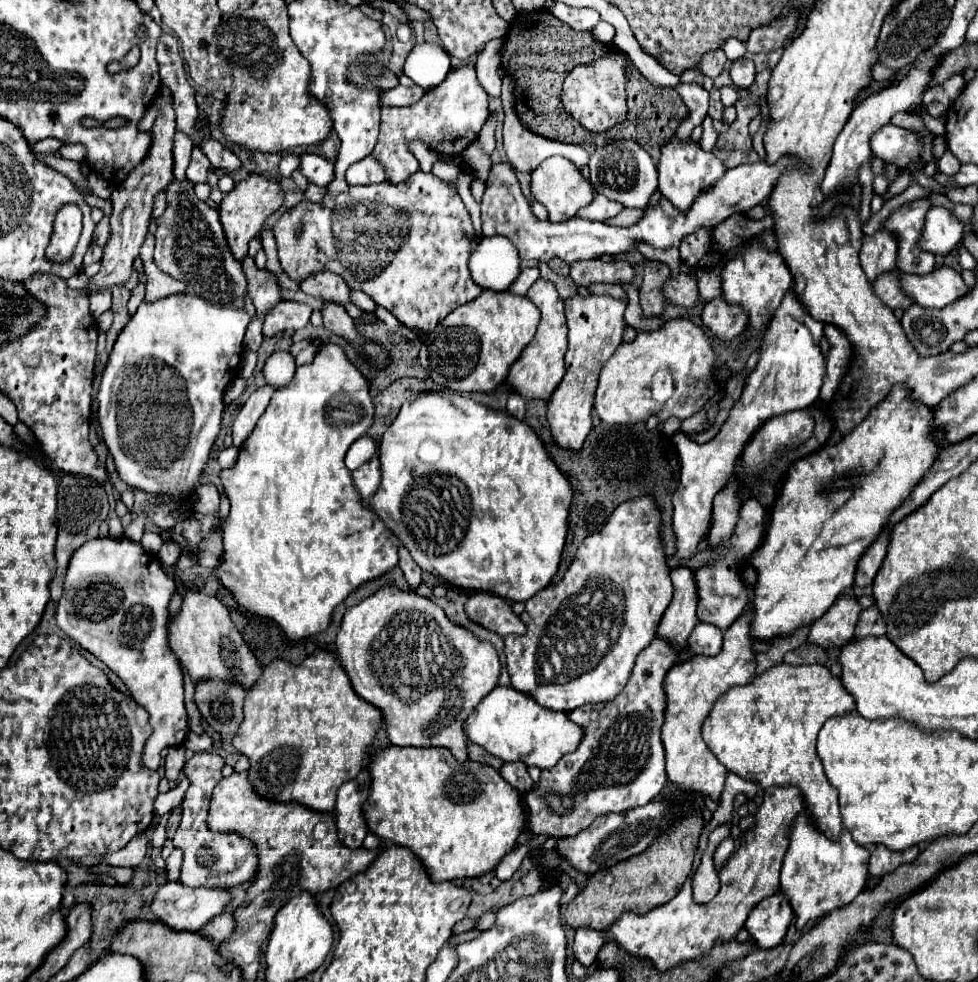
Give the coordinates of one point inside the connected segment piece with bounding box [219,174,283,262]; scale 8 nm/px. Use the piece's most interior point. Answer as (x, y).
(243, 212)

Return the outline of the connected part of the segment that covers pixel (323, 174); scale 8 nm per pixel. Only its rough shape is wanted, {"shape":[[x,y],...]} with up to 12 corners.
{"shape":[[301,154],[299,172],[317,186],[333,180],[333,162]]}

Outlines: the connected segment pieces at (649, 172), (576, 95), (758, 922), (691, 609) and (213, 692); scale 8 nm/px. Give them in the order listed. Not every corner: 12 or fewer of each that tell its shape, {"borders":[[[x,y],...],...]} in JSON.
{"borders":[[[633,140],[601,146],[591,186],[625,208],[645,208],[657,166]],[[625,60],[577,66],[563,108],[589,132],[627,118]],[[777,892],[751,908],[745,928],[759,948],[783,940],[793,910]],[[675,566],[673,600],[657,634],[679,648],[699,622],[697,582],[689,566]],[[197,682],[195,704],[219,734],[235,734],[245,690]]]}

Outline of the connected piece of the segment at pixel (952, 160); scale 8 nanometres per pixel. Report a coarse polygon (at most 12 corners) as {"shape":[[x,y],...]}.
{"shape":[[945,150],[937,162],[943,174],[955,176],[961,168],[959,162],[949,150]]}

